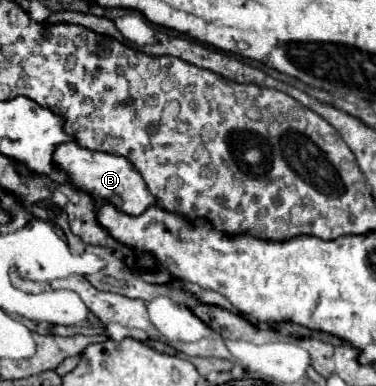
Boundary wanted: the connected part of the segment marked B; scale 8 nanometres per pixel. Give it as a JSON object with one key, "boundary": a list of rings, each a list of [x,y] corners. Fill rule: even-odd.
{"boundary":[[[63,142],[53,152],[53,164],[57,166],[57,170],[69,176],[69,182],[73,184],[73,188],[91,194],[99,202],[109,202],[119,212],[125,212],[129,216],[139,216],[151,204],[157,202],[155,196],[147,192],[147,186],[143,178],[139,176],[139,172],[135,172],[135,168],[131,168],[131,162],[123,160],[123,156],[115,156],[107,152],[93,152],[93,150],[81,148],[75,142]]]}

